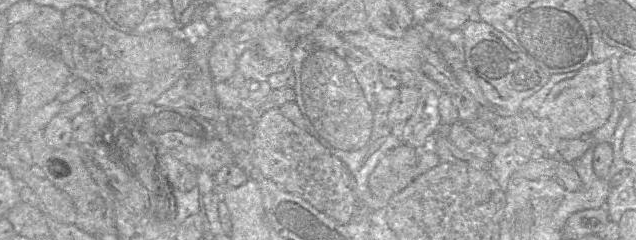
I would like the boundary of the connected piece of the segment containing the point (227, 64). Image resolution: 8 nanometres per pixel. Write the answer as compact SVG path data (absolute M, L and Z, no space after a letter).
M221 36L213 45L209 56L209 67L215 83L228 82L237 72L239 47L230 36Z

